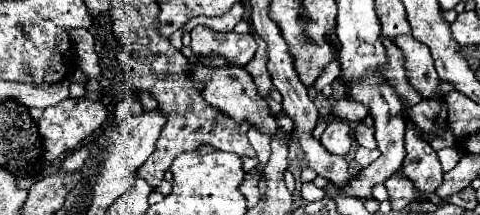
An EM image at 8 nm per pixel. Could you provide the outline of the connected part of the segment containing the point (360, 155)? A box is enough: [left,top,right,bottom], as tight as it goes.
[355,147,381,167]

